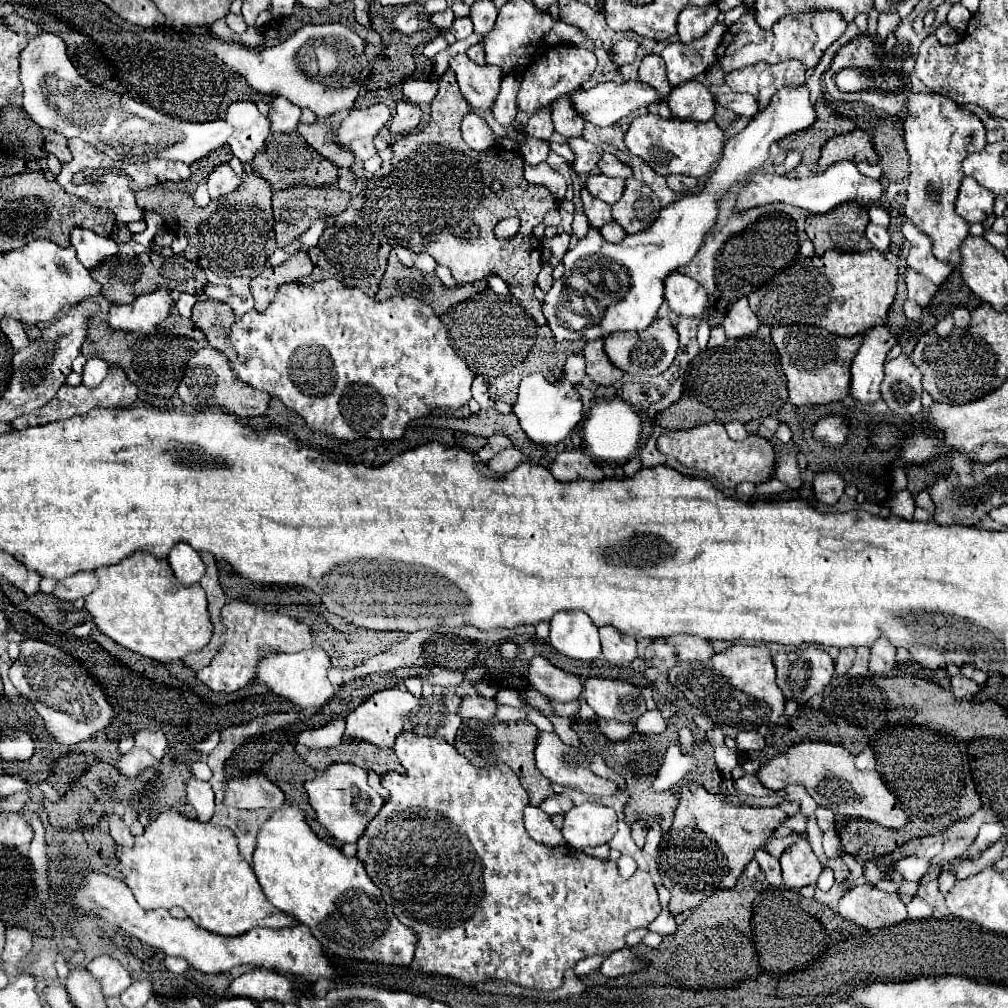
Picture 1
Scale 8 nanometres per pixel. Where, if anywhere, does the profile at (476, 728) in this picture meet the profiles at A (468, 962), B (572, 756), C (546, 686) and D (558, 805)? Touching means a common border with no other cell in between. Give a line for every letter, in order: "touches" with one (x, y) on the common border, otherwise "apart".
A: touches (495, 765)
B: touches (535, 761)
C: apart
D: touches (545, 798)

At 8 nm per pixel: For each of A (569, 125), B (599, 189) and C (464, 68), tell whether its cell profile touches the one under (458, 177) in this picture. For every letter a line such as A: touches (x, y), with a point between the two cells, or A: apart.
A: apart
B: apart
C: touches (460, 89)

